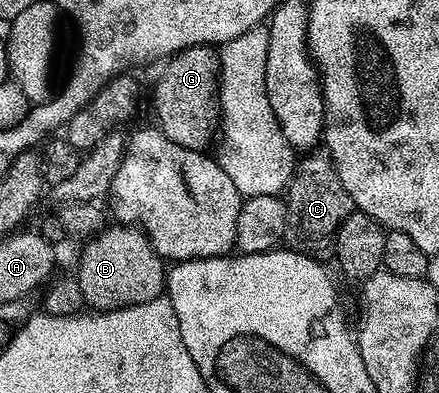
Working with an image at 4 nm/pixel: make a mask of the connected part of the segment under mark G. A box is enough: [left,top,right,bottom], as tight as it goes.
[153,44,219,150]

